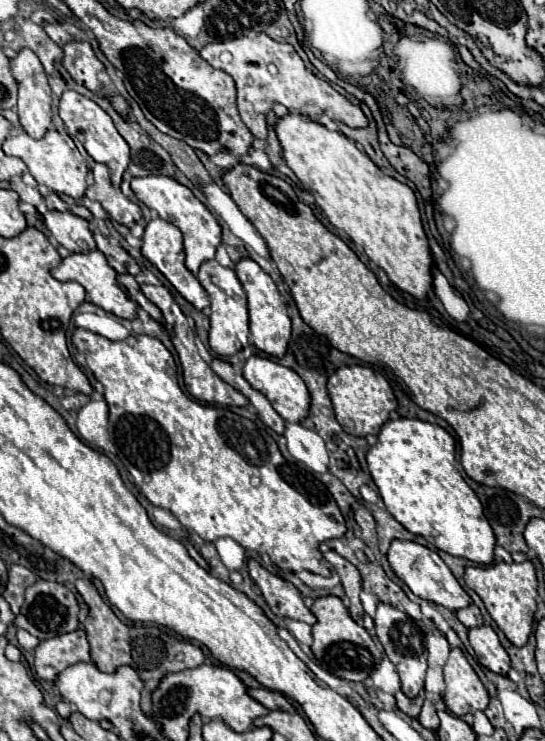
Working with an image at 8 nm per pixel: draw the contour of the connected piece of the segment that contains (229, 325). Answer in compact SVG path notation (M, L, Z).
M208 260L200 266L196 274L198 282L202 288L208 292L210 298L210 332L208 332L208 342L214 354L218 356L232 356L240 352L248 344L248 302L246 302L246 292L234 274L232 268L220 266L216 260Z

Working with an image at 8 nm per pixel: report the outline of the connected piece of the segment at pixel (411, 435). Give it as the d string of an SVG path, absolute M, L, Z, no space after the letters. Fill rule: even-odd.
M398 418L398 420L388 420L380 434L378 442L368 450L366 454L368 470L378 486L378 492L384 500L386 510L412 534L424 536L430 544L434 544L438 550L444 550L452 556L468 558L476 564L490 564L494 560L494 532L484 518L482 504L474 490L464 482L460 470L458 470L458 460L456 460L456 442L454 438L440 428L438 424L430 424L418 418Z

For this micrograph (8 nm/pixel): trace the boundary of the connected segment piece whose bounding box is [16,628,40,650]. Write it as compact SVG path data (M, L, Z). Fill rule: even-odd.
M22 628L18 630L18 634L16 634L16 636L18 636L18 642L20 642L20 646L22 646L24 650L34 650L34 648L38 646L38 642L40 642L36 636L28 634L28 632L26 632L26 630L22 630Z

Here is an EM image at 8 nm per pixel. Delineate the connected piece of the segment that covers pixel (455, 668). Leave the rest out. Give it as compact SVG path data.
M452 648L442 668L444 672L444 702L456 716L472 714L488 706L488 692L460 648Z

